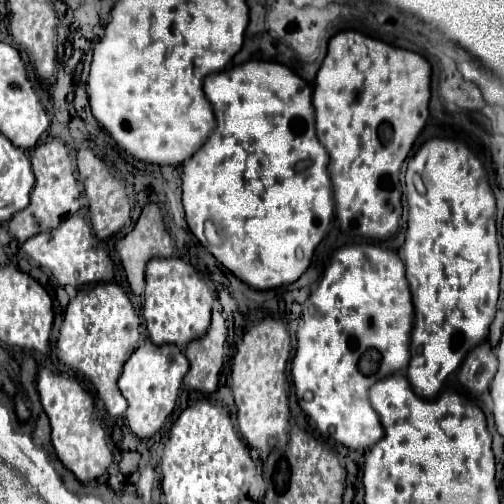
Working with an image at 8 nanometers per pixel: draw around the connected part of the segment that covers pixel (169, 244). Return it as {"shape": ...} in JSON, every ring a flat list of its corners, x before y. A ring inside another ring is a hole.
{"shape":[[147,204,143,208,135,228,115,244,115,252,121,258,121,264,125,268,125,276,127,276,127,282,129,282,133,294,141,294,143,288,145,288,145,264,151,258,169,258,169,256,173,256,173,240,165,230,165,224,163,224,163,218,161,218,161,212,159,212,157,204]]}

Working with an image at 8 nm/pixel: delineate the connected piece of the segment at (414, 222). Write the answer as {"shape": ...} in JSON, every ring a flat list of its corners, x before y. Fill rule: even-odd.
{"shape":[[433,138,427,140,407,164,407,204,409,228,403,244,405,274,413,296,413,330,411,330,411,362,407,380,421,398,435,398,445,378,463,362,489,332,499,298,499,244,495,226,495,198,489,188,485,168,477,156,461,142],[413,174,419,174,427,192,421,196,413,186]]}

